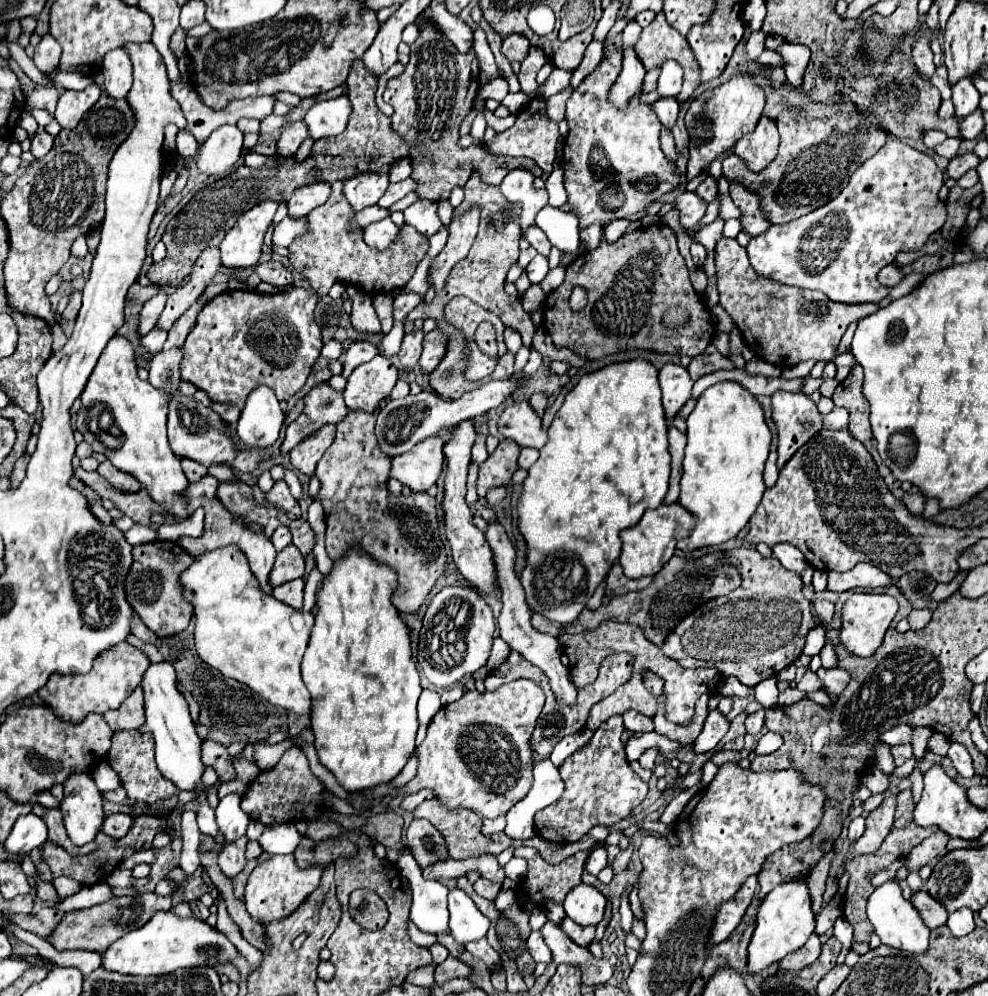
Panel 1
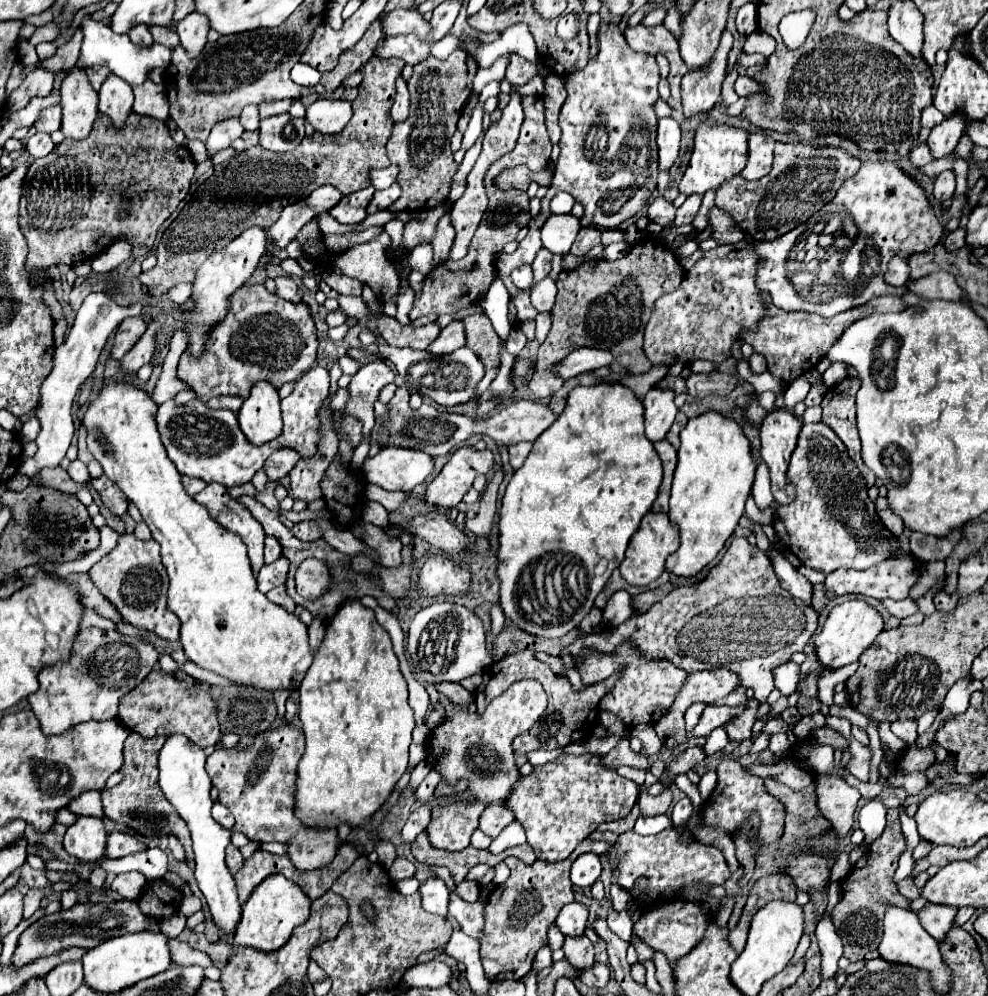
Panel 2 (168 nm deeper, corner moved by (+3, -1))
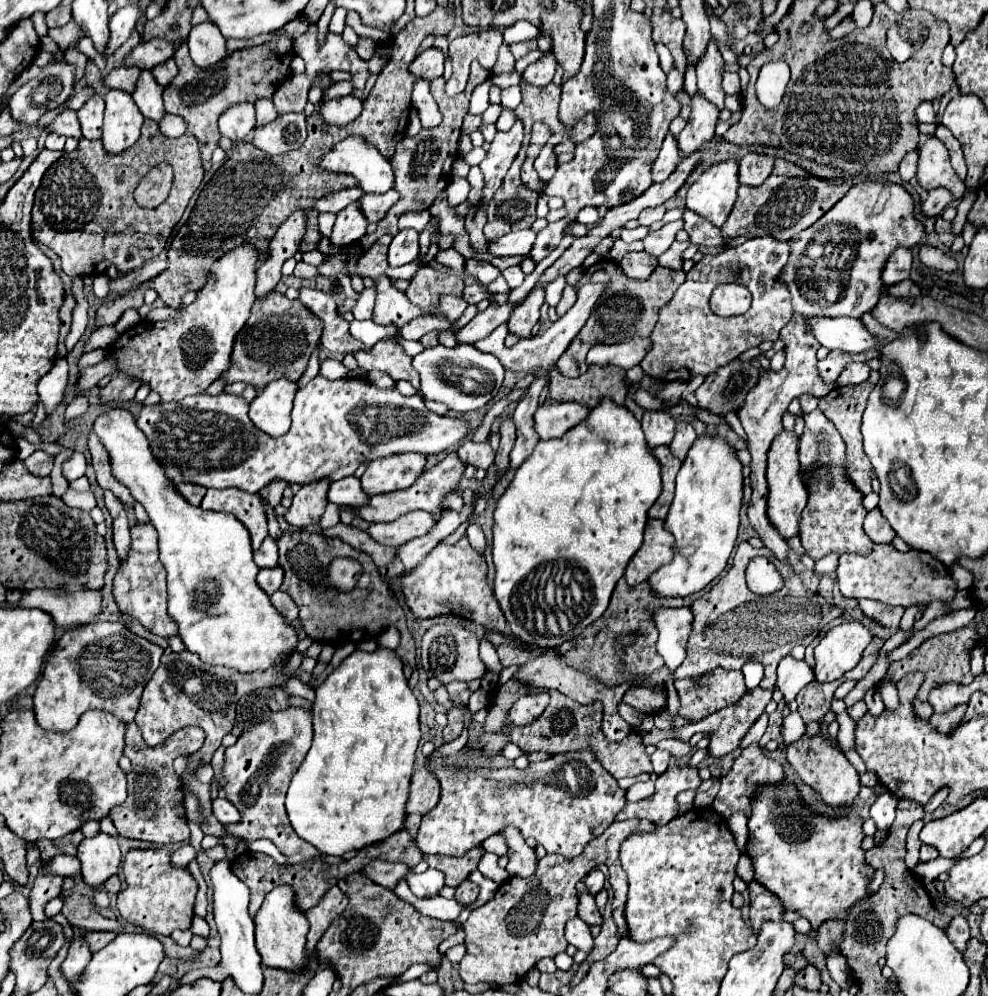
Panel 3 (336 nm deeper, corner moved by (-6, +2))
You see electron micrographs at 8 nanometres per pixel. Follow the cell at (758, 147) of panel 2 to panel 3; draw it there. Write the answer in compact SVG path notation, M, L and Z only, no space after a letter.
M747 153L741 159L739 181L741 185L761 185L773 171L775 157L763 153Z

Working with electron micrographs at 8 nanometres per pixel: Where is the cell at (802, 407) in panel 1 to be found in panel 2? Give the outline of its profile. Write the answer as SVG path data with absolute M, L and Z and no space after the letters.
M786 410L770 412L760 426L760 440L762 440L760 454L764 464L770 470L772 496L776 504L790 504L796 494L794 486L786 478L786 470L788 470L788 462L794 452L800 428L802 428L802 422Z

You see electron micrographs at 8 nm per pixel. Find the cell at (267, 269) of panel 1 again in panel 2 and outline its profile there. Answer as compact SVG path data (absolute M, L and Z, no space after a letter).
M280 276L276 278L276 288L278 288L278 296L288 300L288 302L302 302L302 298L298 296L298 284L290 278L290 276Z

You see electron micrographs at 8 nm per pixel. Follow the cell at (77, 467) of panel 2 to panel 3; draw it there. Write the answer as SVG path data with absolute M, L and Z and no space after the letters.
M75 453L69 461L63 463L63 475L67 481L75 481L75 479L83 477L85 469L87 469L87 459L83 453Z

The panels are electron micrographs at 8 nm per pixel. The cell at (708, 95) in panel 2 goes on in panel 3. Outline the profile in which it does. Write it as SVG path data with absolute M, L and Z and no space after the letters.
M701 93L691 97L691 117L685 129L677 135L679 147L685 155L691 155L695 149L701 147L703 141L715 137L715 125L719 121L719 107L707 101Z

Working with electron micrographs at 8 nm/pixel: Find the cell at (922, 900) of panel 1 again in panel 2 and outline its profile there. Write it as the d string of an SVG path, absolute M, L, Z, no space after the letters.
M926 904L920 912L920 924L928 930L928 934L932 938L936 938L938 942L942 942L948 934L948 930L952 928L954 916L956 916L958 908L956 906L938 906L938 904Z

